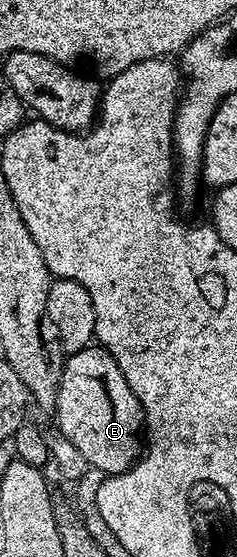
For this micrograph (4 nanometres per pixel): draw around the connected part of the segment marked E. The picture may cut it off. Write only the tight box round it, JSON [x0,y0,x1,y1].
[55,346,144,476]

